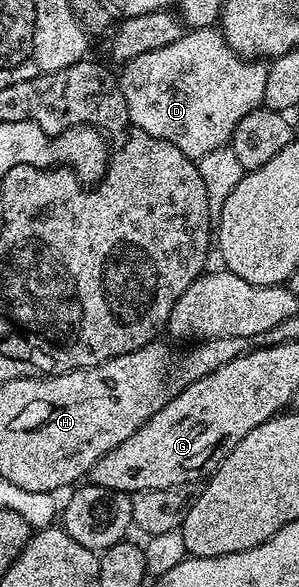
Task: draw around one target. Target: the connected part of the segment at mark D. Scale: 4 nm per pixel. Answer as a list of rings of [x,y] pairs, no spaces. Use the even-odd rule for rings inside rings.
[[[211,26],[189,30],[173,44],[162,45],[162,49],[150,49],[150,53],[129,59],[121,71],[124,72],[119,72],[118,82],[129,109],[129,124],[162,141],[170,141],[170,145],[178,145],[178,149],[188,151],[191,148],[200,153],[229,146],[238,121],[263,104],[268,63],[239,55],[230,49],[224,34]]]

